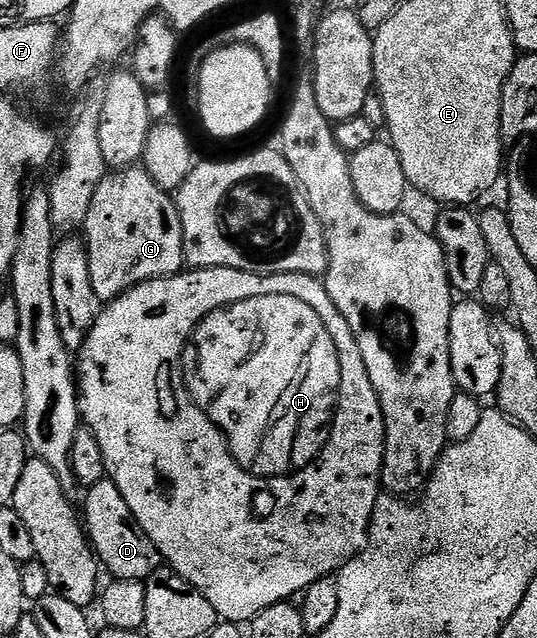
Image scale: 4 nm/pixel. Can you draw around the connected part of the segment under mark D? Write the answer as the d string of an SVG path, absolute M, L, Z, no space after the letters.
M105 478L93 487L88 488L85 494L85 511L83 507L83 526L89 542L99 560L100 566L110 571L114 580L136 579L144 581L157 568L162 566L161 554L155 549L151 537L143 533L139 521L135 521L135 513L123 501L123 493L113 484L112 479Z

